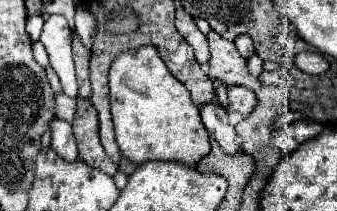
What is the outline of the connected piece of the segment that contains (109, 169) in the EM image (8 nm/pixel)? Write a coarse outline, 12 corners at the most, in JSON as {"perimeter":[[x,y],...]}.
{"perimeter":[[76,98],[74,136],[78,156],[114,176],[98,136],[98,114],[90,100]]}

